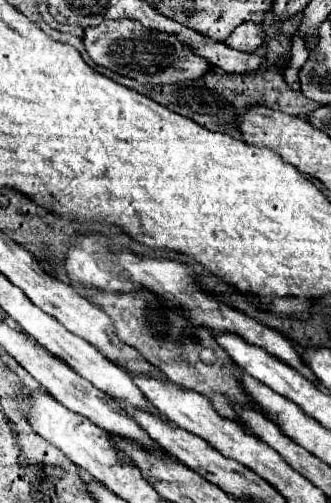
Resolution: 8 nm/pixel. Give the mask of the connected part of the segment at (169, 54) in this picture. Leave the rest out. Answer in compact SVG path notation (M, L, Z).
M133 18L103 20L99 26L89 26L85 28L83 42L95 64L145 84L193 82L211 70L211 66L207 66L207 62L203 62L203 58L199 58L199 54L195 54L189 46L183 46L175 34L159 34L159 30L147 30Z

